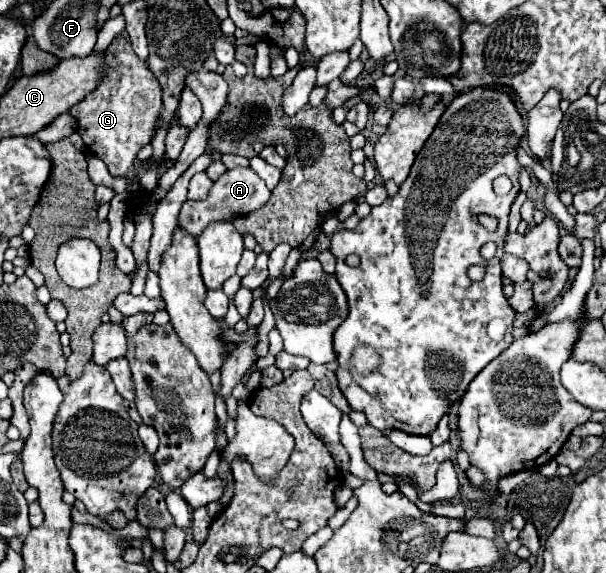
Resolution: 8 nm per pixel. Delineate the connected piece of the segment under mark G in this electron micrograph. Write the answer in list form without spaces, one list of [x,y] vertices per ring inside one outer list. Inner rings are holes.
[[[117,36],[109,50],[111,60],[105,80],[69,112],[77,120],[77,132],[85,146],[107,164],[111,176],[133,178],[133,160],[137,152],[151,142],[157,130],[159,114],[163,110],[163,92],[147,64],[135,56],[127,36]]]

